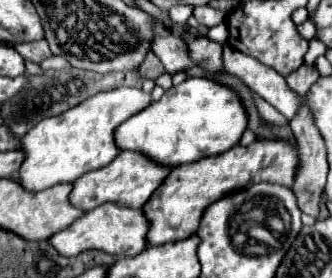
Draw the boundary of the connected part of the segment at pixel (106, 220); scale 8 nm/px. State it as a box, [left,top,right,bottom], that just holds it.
[49,204,149,256]

